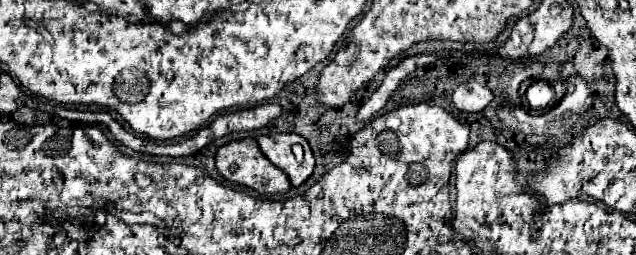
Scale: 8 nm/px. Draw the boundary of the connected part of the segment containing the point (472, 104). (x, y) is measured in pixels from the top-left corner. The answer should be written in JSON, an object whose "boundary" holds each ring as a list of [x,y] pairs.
{"boundary":[[[468,81],[462,83],[460,87],[456,87],[452,101],[456,105],[456,109],[466,111],[466,113],[480,113],[486,109],[486,105],[494,99],[492,91],[476,81]]]}

